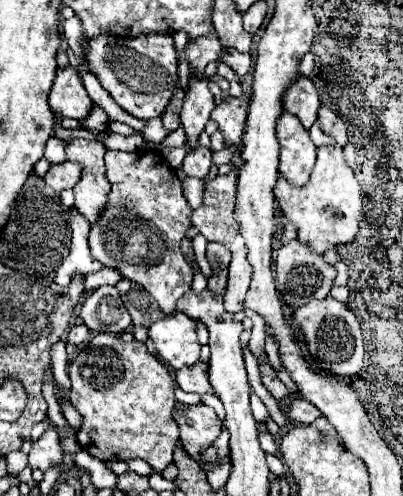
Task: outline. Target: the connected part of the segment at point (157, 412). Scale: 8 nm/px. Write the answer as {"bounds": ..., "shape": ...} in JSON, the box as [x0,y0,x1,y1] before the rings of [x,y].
{"bounds":[68,334,178,472],"shape":[[[96,334],[74,358],[68,368],[68,376],[72,380],[70,402],[84,418],[82,428],[78,430],[84,450],[104,462],[142,458],[158,472],[162,472],[172,462],[172,452],[178,442],[178,424],[172,418],[172,408],[176,404],[174,378],[156,356],[148,354],[142,342],[124,342],[118,336]]]}

